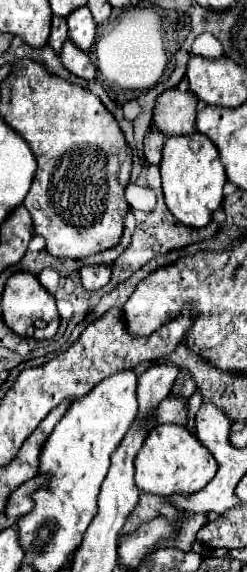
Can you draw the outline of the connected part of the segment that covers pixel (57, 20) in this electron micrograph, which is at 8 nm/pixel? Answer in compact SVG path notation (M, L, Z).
M54 17L52 19L52 33L50 33L50 39L48 39L48 45L60 53L64 41L68 39L68 25L66 25L66 19L62 17Z

